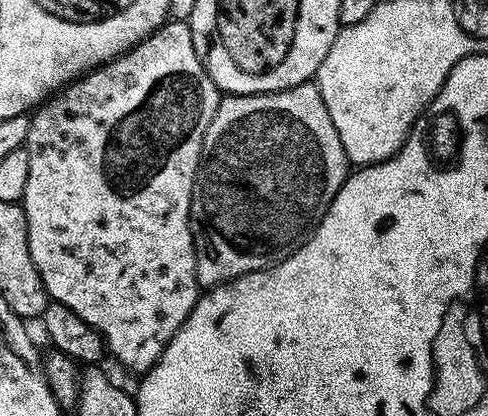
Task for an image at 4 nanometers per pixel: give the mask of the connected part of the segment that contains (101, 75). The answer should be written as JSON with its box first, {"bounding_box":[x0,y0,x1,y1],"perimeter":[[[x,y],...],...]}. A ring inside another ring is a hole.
{"bounding_box":[21,19,220,374],"perimeter":[[[171,19],[135,44],[129,52],[99,64],[69,86],[53,93],[30,116],[30,129],[24,147],[28,150],[28,186],[24,186],[21,206],[26,211],[28,250],[40,274],[46,295],[55,304],[68,306],[86,324],[92,325],[105,347],[123,364],[137,374],[145,374],[162,357],[166,344],[180,330],[200,295],[198,288],[198,260],[194,257],[196,236],[192,231],[190,199],[194,176],[202,162],[202,139],[218,109],[220,93],[212,78],[204,70],[202,60],[192,46],[189,23]]]}

